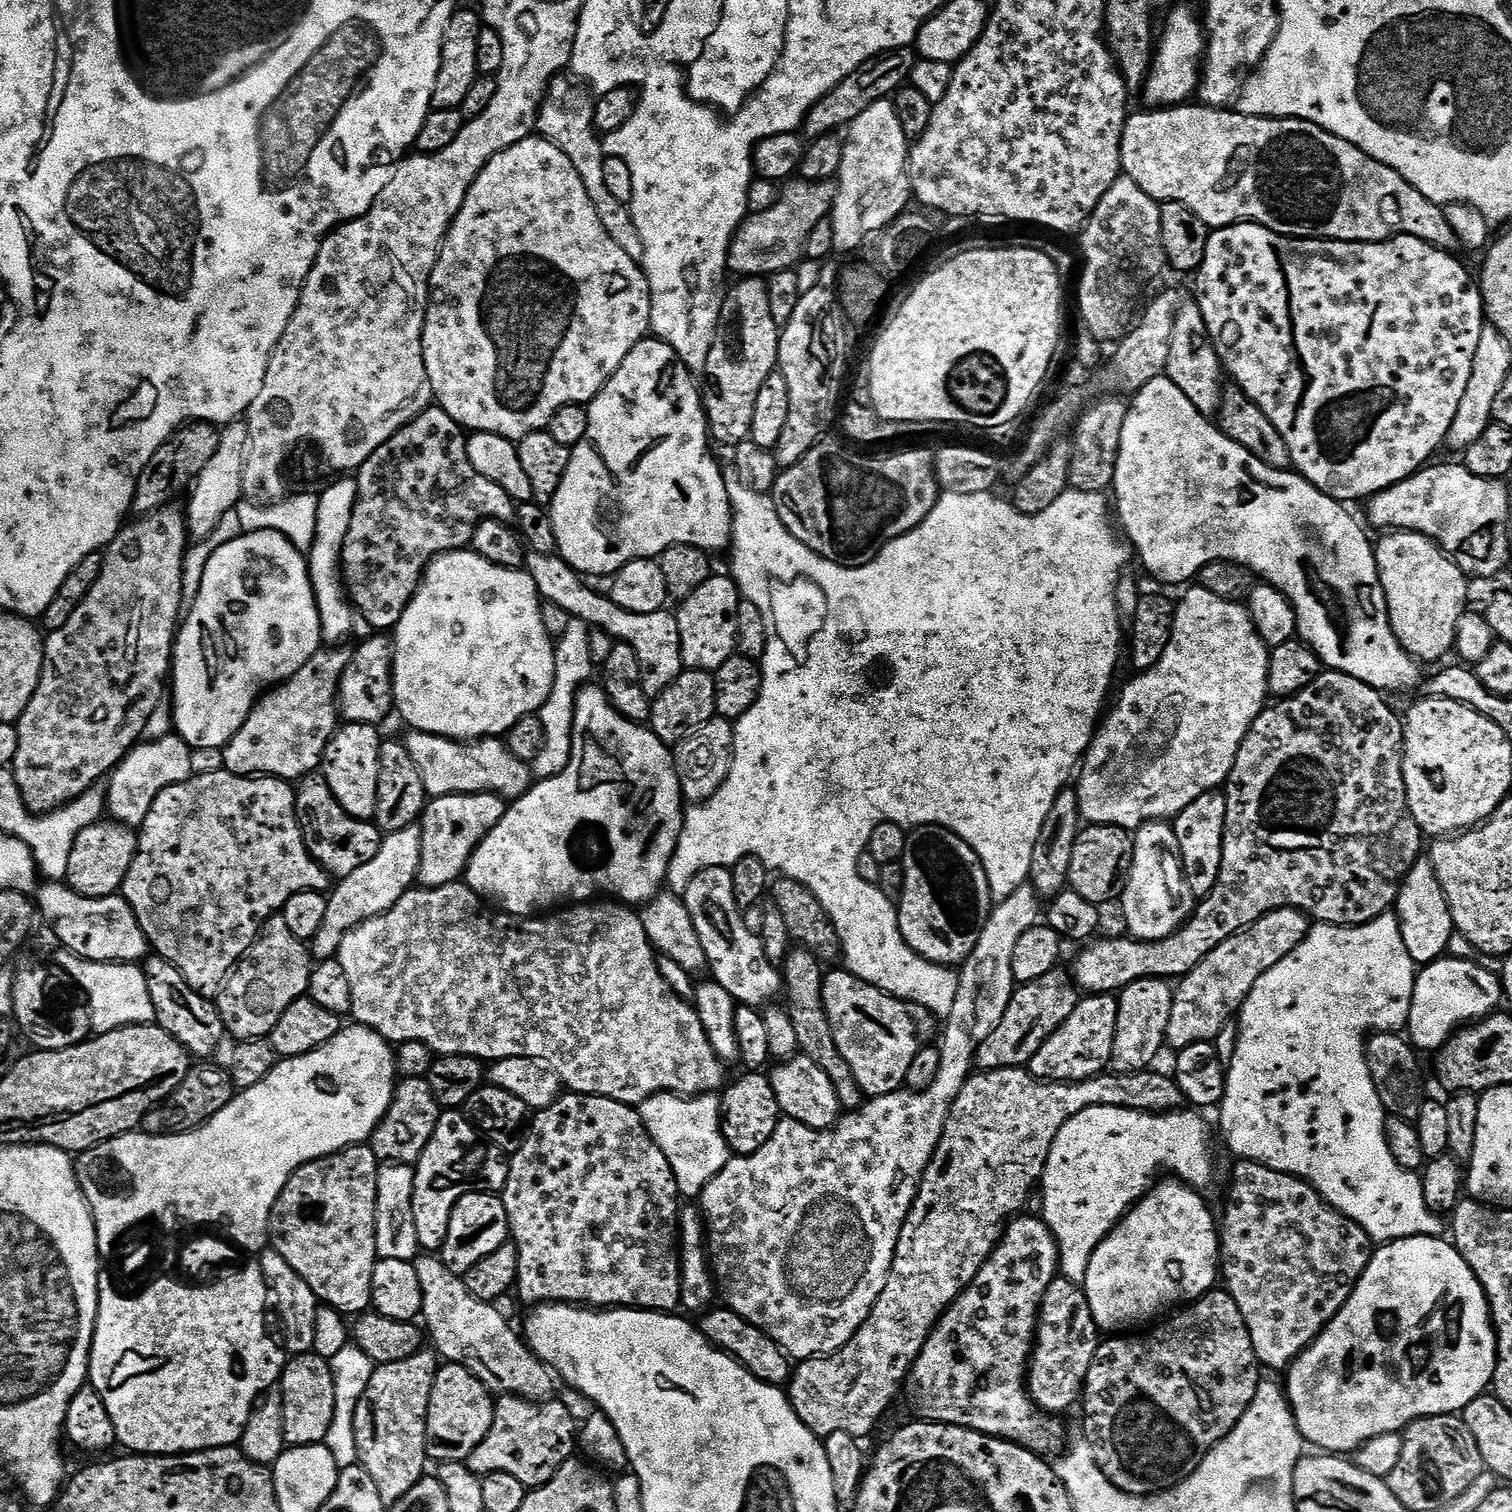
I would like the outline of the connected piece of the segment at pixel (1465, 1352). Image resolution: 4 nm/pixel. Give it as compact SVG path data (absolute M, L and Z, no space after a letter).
M1411 1236L1405 1240L1394 1240L1390 1244L1381 1244L1372 1253L1372 1261L1360 1275L1360 1281L1354 1286L1346 1306L1334 1317L1316 1341L1304 1351L1287 1369L1288 1384L1286 1395L1292 1406L1296 1425L1305 1441L1312 1444L1313 1449L1323 1450L1328 1454L1352 1454L1370 1438L1378 1438L1378 1434L1391 1432L1403 1433L1408 1425L1424 1416L1450 1416L1463 1413L1474 1398L1485 1395L1492 1388L1492 1379L1496 1369L1496 1329L1492 1327L1492 1314L1488 1311L1488 1299L1466 1258L1458 1254L1456 1245L1444 1238L1434 1236Z

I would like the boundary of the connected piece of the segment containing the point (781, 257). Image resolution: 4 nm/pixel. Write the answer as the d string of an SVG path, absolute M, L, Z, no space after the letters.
M793 178L779 189L775 202L768 210L751 213L737 228L734 238L728 247L728 272L740 278L767 278L776 272L787 272L795 269L804 256L806 238L818 222L829 219L836 201L836 185L832 180L802 180Z

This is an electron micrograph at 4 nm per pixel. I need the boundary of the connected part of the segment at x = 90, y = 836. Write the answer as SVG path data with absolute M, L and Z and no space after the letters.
M101 822L94 826L86 826L86 830L78 834L74 850L70 850L70 866L66 881L68 887L86 898L117 895L123 889L130 862L134 862L136 857L137 843L137 833L126 824Z

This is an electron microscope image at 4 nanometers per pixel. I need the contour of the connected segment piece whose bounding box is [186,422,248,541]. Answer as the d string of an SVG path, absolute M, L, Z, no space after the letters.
M233 422L220 428L218 450L214 450L214 458L206 462L202 474L198 474L191 485L192 497L186 507L186 521L188 535L193 541L205 540L214 530L214 526L222 520L223 515L233 511L240 503L244 491L242 490L242 470L244 459L248 453L248 426L244 422Z

